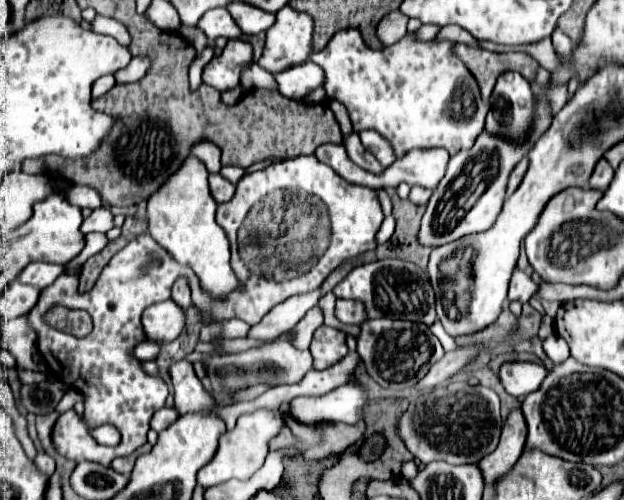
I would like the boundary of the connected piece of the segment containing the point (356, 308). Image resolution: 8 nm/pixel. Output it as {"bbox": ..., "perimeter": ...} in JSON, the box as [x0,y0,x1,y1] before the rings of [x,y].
{"bbox":[336,300,366,326],"perimeter":[[[338,300],[336,302],[336,318],[350,326],[360,326],[366,316],[366,306],[356,300]]]}

